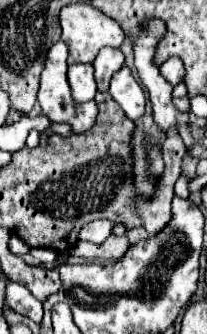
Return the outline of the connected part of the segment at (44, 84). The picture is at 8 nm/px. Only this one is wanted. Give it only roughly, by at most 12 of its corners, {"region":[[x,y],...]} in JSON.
{"region":[[68,47],[49,49],[37,93],[51,121],[85,133],[97,117],[97,103],[71,101]]}

